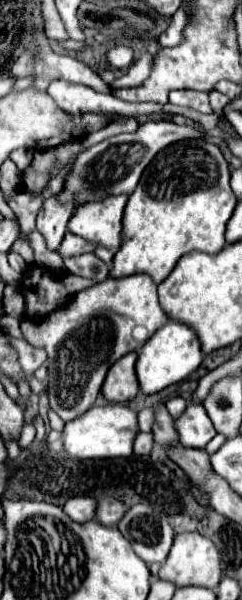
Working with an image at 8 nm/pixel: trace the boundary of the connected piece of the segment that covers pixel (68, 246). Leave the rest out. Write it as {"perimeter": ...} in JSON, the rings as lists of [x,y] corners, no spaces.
{"perimeter":[[[65,233],[65,239],[61,243],[61,247],[57,249],[57,253],[65,259],[65,257],[75,257],[81,253],[91,253],[95,249],[95,245],[87,245],[87,241],[83,241],[81,237],[73,235],[73,233]]]}

